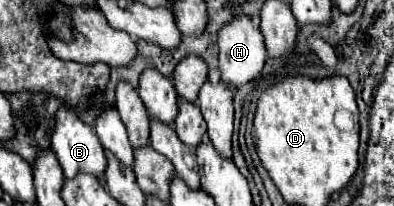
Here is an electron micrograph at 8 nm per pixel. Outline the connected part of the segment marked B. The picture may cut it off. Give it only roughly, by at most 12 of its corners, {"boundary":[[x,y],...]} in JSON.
{"boundary":[[71,110],[57,112],[51,148],[65,178],[103,182],[105,150]]}

